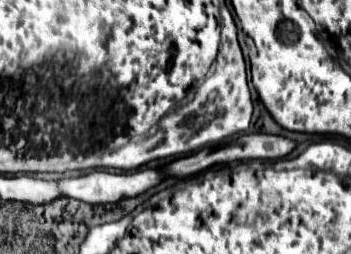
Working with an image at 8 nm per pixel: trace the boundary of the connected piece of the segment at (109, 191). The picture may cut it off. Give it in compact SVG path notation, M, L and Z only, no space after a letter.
M143 169L135 173L107 173L91 171L81 177L57 181L61 197L73 197L93 205L117 203L123 197L135 197L157 185L163 179L157 169Z

